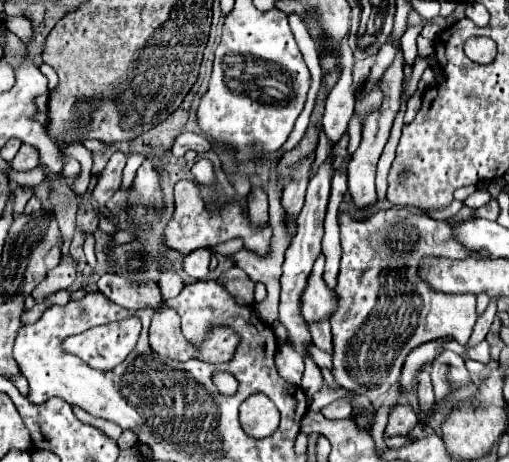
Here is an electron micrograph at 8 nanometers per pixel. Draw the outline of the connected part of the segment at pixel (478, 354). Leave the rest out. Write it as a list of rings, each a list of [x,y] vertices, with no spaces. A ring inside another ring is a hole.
[[[483,341],[483,343],[475,345],[475,347],[467,347],[465,355],[467,355],[469,359],[481,361],[481,363],[489,363],[489,343],[487,343],[487,341]]]

